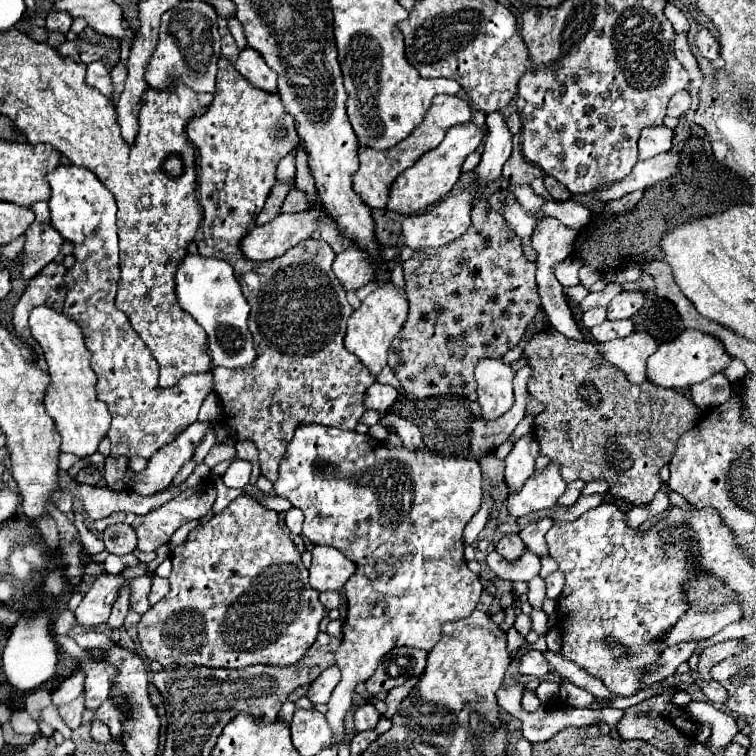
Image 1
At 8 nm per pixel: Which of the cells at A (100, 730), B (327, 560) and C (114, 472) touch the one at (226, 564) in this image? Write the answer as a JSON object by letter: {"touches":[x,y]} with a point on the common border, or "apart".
{"A":"apart","B":{"touches":[309,582]},"C":"apart"}

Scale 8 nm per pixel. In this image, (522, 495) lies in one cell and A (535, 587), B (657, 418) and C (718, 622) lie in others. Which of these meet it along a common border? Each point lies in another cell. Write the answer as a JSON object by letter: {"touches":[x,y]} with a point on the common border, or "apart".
{"A":"apart","B":{"touches":[559,471]},"C":"apart"}

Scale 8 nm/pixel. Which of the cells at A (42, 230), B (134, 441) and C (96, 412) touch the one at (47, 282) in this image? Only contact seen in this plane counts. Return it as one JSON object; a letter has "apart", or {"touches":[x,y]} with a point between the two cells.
{"A":{"touches":[39,271]},"B":{"touches":[66,289]},"C":{"touches":[44,304]}}

